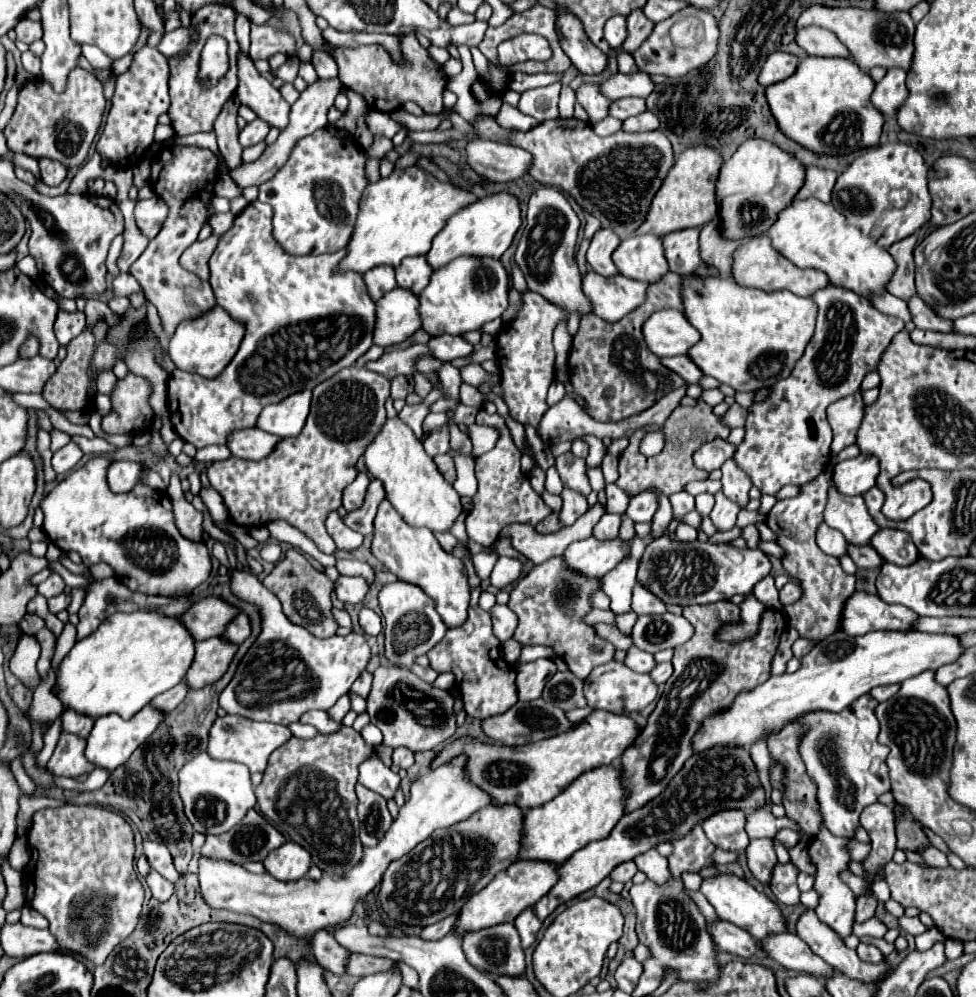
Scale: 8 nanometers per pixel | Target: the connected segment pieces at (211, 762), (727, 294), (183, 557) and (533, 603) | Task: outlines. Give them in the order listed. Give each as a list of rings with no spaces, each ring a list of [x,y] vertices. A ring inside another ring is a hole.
[[[206,751],[198,753],[194,759],[190,759],[186,763],[186,767],[182,767],[178,771],[178,791],[180,791],[180,799],[184,803],[184,815],[188,817],[192,827],[204,835],[218,835],[218,833],[232,829],[246,815],[246,811],[256,805],[248,767],[242,767],[240,763],[234,763],[234,761],[214,759],[214,757],[206,755]],[[202,797],[212,797],[212,799],[220,801],[224,805],[222,813],[214,815],[216,809],[212,809],[212,815],[198,817],[196,815],[196,801]]]
[[[688,275],[682,297],[686,319],[702,335],[688,355],[704,375],[712,375],[736,391],[758,391],[786,379],[814,333],[818,309],[812,297],[798,297],[790,291],[764,293],[740,287],[730,277],[720,279],[720,275],[706,279]]]
[[[94,457],[86,461],[80,469],[64,477],[40,503],[44,511],[44,533],[50,541],[62,551],[76,551],[82,557],[84,565],[108,563],[114,571],[114,577],[120,579],[132,591],[142,591],[148,595],[176,595],[190,593],[194,587],[204,583],[210,575],[210,553],[204,543],[186,539],[174,521],[174,511],[170,497],[164,491],[154,491],[144,485],[136,485],[128,493],[114,493],[106,483],[106,471],[110,459]]]
[[[550,557],[548,561],[536,565],[526,577],[522,577],[514,589],[510,591],[510,601],[508,607],[518,615],[518,627],[514,633],[514,639],[520,641],[522,645],[548,645],[556,651],[558,657],[562,657],[570,671],[574,675],[578,675],[580,679],[586,679],[590,675],[590,671],[596,665],[608,663],[614,659],[616,649],[612,647],[612,643],[606,643],[606,639],[602,639],[594,627],[584,623],[584,615],[588,615],[588,611],[592,611],[592,595],[600,591],[600,583],[598,579],[582,579],[582,575],[574,575],[574,571],[566,571],[566,561],[562,557]],[[594,647],[600,649],[600,653],[594,651]]]

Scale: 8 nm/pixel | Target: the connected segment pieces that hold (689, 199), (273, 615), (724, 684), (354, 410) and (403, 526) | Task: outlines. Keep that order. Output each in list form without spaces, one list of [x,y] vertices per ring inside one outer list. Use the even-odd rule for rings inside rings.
[[[690,147],[686,149],[674,163],[674,167],[668,171],[662,187],[658,189],[658,195],[654,195],[650,209],[646,213],[646,219],[642,223],[642,227],[638,227],[638,231],[634,231],[634,235],[638,233],[652,233],[656,237],[664,237],[672,231],[680,231],[680,229],[688,229],[688,227],[702,227],[714,219],[718,219],[718,205],[716,205],[716,197],[714,197],[714,183],[718,177],[718,171],[722,167],[722,157],[710,149],[710,147]]]
[[[230,569],[230,591],[244,603],[252,603],[260,613],[260,635],[236,667],[228,687],[220,693],[220,707],[254,721],[290,725],[312,709],[330,709],[338,697],[346,695],[370,661],[370,647],[362,635],[318,639],[306,629],[286,619],[278,597],[274,597],[256,575]]]
[[[718,601],[710,605],[690,605],[684,607],[682,615],[694,625],[696,633],[688,643],[674,649],[674,673],[666,681],[656,709],[650,713],[642,733],[620,757],[622,785],[630,791],[624,799],[624,813],[644,807],[668,787],[670,779],[692,755],[692,737],[704,717],[730,707],[736,693],[756,687],[770,677],[770,663],[774,659],[774,651],[778,651],[778,639],[788,625],[782,611],[766,609],[760,621],[760,633],[752,641],[742,645],[720,645],[716,643],[714,633],[722,623],[736,621],[740,617],[740,607],[736,603]]]
[[[346,367],[338,371],[338,375],[322,381],[312,391],[312,407],[310,415],[306,419],[306,425],[298,437],[282,439],[278,447],[262,461],[244,461],[238,457],[230,457],[226,461],[216,461],[208,467],[208,479],[212,487],[222,495],[230,521],[240,527],[260,527],[274,519],[284,519],[292,527],[300,529],[304,535],[308,535],[316,547],[322,553],[334,553],[334,541],[326,533],[324,519],[332,509],[338,509],[342,505],[342,489],[354,481],[356,477],[356,463],[370,445],[370,439],[378,435],[382,429],[382,423],[386,423],[386,409],[384,403],[390,397],[390,379],[384,375],[378,375],[370,369],[356,369]]]
[[[384,499],[378,507],[376,519],[374,519],[374,539],[372,539],[372,555],[384,563],[398,579],[414,583],[426,591],[436,603],[436,611],[442,617],[444,625],[448,629],[460,627],[468,619],[468,601],[470,601],[470,589],[466,579],[466,569],[458,557],[452,553],[446,553],[436,535],[426,529],[414,529],[410,527],[398,511],[390,505],[388,499]]]

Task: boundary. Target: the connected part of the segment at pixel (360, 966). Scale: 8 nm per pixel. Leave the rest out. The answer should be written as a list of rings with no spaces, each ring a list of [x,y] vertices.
[[[354,953],[354,955],[350,955],[348,975],[364,977],[364,975],[372,975],[372,973],[390,971],[392,967],[394,967],[394,961],[390,961],[390,959],[384,959],[384,957],[370,957],[370,955],[362,955],[362,953]]]

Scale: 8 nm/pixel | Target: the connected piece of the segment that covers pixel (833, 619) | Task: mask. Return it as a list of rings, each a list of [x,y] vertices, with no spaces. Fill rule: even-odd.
[[[822,473],[814,481],[802,485],[802,493],[792,499],[776,501],[776,505],[766,515],[768,527],[778,533],[778,545],[786,549],[786,557],[782,559],[784,569],[802,583],[804,593],[802,599],[794,605],[784,607],[784,615],[788,623],[800,633],[800,637],[820,643],[826,635],[834,635],[842,623],[842,607],[846,599],[856,591],[854,575],[842,571],[836,557],[822,553],[814,541],[816,529],[822,523],[822,511],[826,505],[826,491],[828,491],[828,473]]]

